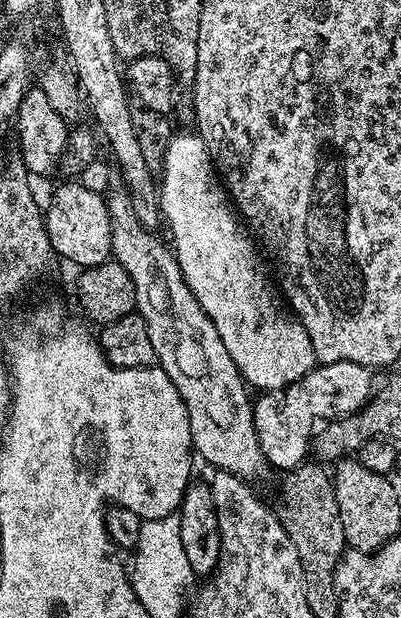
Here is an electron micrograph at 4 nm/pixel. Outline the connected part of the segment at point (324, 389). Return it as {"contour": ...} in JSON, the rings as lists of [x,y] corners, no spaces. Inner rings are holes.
{"contour":[[[323,363],[315,366],[314,370],[308,372],[303,379],[299,379],[297,383],[291,383],[289,387],[277,392],[273,396],[273,406],[269,402],[255,402],[254,421],[258,430],[258,439],[262,442],[262,451],[266,455],[266,459],[270,462],[271,468],[277,469],[279,465],[284,465],[284,473],[288,472],[288,465],[296,468],[296,461],[300,461],[300,457],[306,451],[308,437],[315,429],[316,425],[320,425],[322,418],[329,415],[339,414],[342,411],[352,410],[352,405],[338,403],[336,401],[336,383],[348,383],[346,389],[352,389],[350,383],[354,383],[352,378],[352,363],[340,363],[340,369],[344,371],[344,379],[340,381],[340,377],[334,373],[330,375],[330,369],[334,369],[334,363]],[[330,383],[334,383],[330,387]],[[330,389],[334,393],[330,393]],[[272,410],[278,412],[278,423],[274,423],[274,419],[270,419]],[[286,419],[290,419],[290,427],[286,427]]]}

